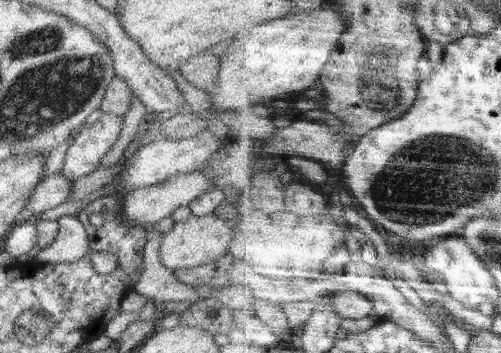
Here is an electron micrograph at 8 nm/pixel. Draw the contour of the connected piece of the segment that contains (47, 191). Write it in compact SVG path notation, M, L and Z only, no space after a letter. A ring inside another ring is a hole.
M61 173L43 177L35 187L34 193L28 198L26 208L33 212L32 220L35 221L46 210L51 210L70 200L74 181L62 177Z

